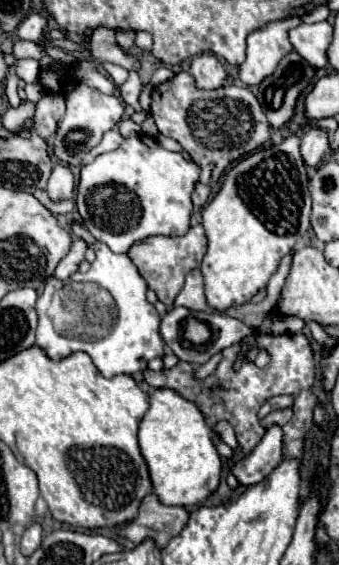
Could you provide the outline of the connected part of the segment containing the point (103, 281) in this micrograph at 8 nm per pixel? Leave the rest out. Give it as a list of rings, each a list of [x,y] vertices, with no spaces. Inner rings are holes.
[[[95,243],[93,251],[97,257],[91,263],[91,269],[87,273],[75,273],[71,277],[71,281],[91,281],[91,283],[97,283],[99,287],[103,287],[105,291],[111,293],[111,297],[115,301],[115,309],[117,309],[117,317],[115,317],[113,325],[99,329],[99,333],[95,333],[93,339],[67,339],[63,335],[59,335],[55,331],[51,319],[47,317],[47,307],[49,307],[51,297],[55,293],[55,289],[47,289],[47,287],[63,287],[63,283],[57,281],[55,277],[51,277],[45,281],[45,289],[39,295],[37,305],[35,305],[35,311],[39,317],[35,345],[39,349],[43,349],[45,355],[53,361],[69,357],[75,351],[85,351],[93,359],[93,365],[105,377],[115,377],[121,373],[133,375],[137,371],[145,371],[147,363],[151,359],[163,355],[163,347],[165,347],[165,343],[161,341],[161,335],[159,335],[161,317],[155,311],[155,307],[145,299],[145,279],[139,275],[137,267],[129,261],[127,255],[113,253],[105,243]]]

